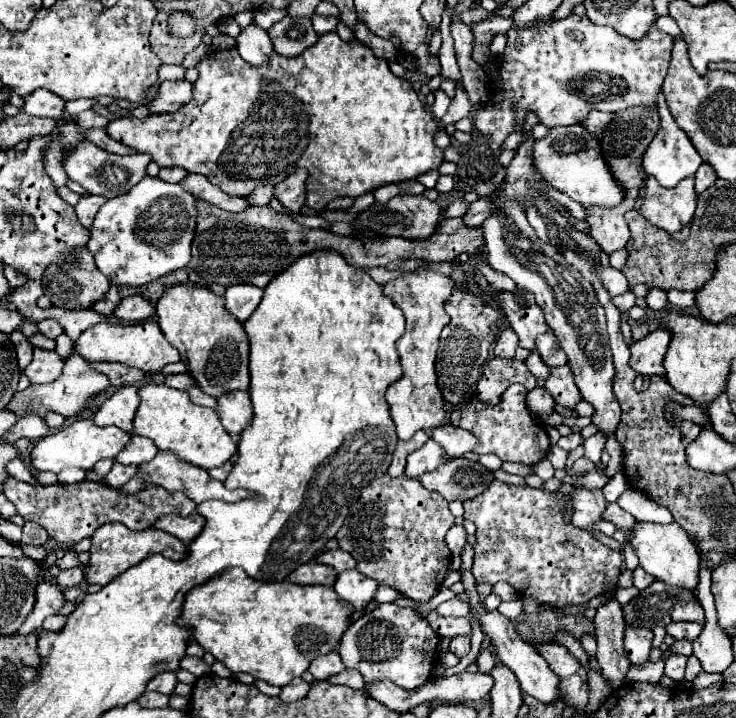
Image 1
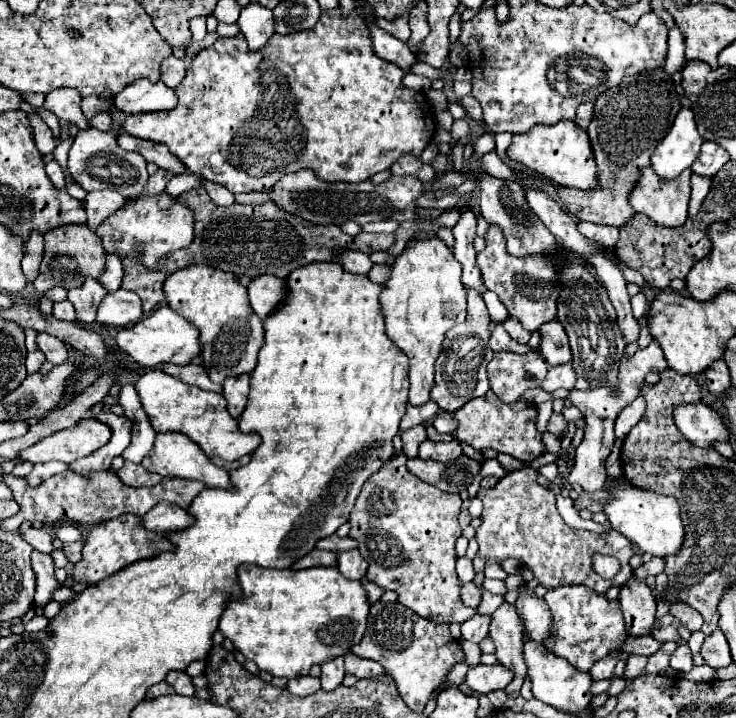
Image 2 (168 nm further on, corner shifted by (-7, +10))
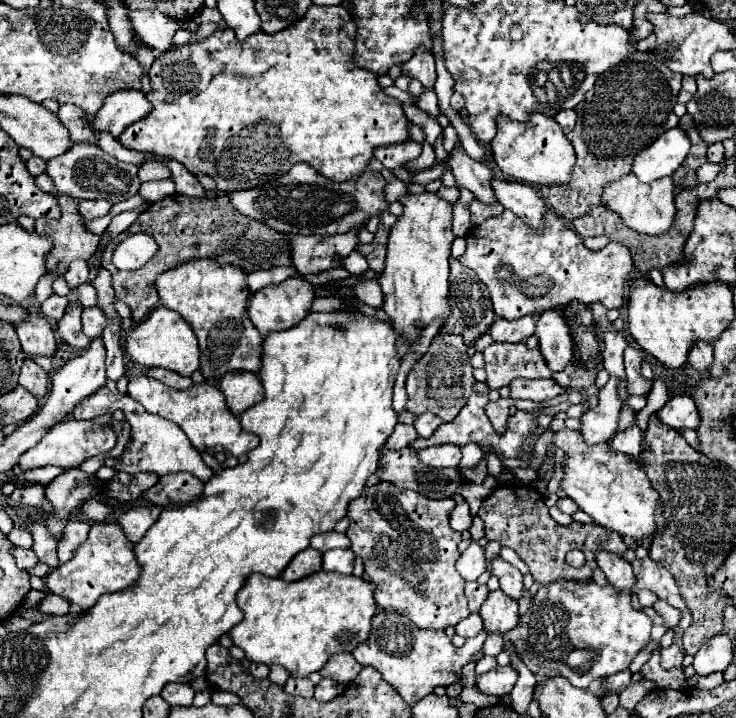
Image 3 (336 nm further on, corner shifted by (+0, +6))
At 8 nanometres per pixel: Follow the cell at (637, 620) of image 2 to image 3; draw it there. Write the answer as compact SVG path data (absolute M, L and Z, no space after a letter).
M598 551L596 553L596 563L604 571L608 583L616 589L632 589L636 583L636 577L632 573L630 563L614 553L608 551Z

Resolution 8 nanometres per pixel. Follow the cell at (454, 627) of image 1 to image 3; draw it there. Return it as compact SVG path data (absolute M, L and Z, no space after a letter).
M376 483L362 491L362 495L352 501L348 507L350 527L346 531L352 541L352 551L362 557L364 571L370 575L370 581L376 585L376 603L384 611L400 611L420 629L446 629L454 627L460 619L468 617L468 603L464 597L464 579L454 569L454 563L460 557L458 543L460 533L454 531L448 523L448 515L456 503L452 499L432 501L410 489L396 489L396 485Z

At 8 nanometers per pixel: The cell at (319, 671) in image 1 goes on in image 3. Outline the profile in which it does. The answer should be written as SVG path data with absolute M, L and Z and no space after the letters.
M322 679L316 685L314 699L318 699L318 701L332 701L336 695L338 695L338 689L336 689L336 683L332 679Z

